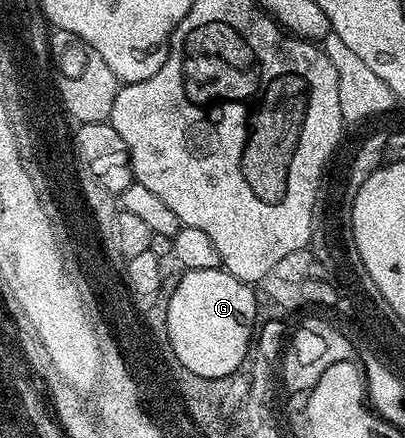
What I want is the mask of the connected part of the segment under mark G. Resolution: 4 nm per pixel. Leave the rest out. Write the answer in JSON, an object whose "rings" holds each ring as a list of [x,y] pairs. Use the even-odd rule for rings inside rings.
{"rings":[[[220,267],[209,271],[186,270],[179,278],[177,289],[171,294],[168,313],[168,341],[176,359],[184,365],[192,378],[230,377],[248,360],[253,342],[251,328],[255,325],[254,288],[247,284],[241,289],[241,283],[237,283],[237,278],[226,269]]]}

